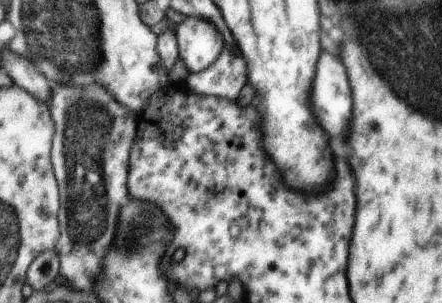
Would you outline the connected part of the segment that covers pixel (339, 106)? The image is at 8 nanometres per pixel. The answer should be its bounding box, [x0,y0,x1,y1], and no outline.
[310,51,350,137]

